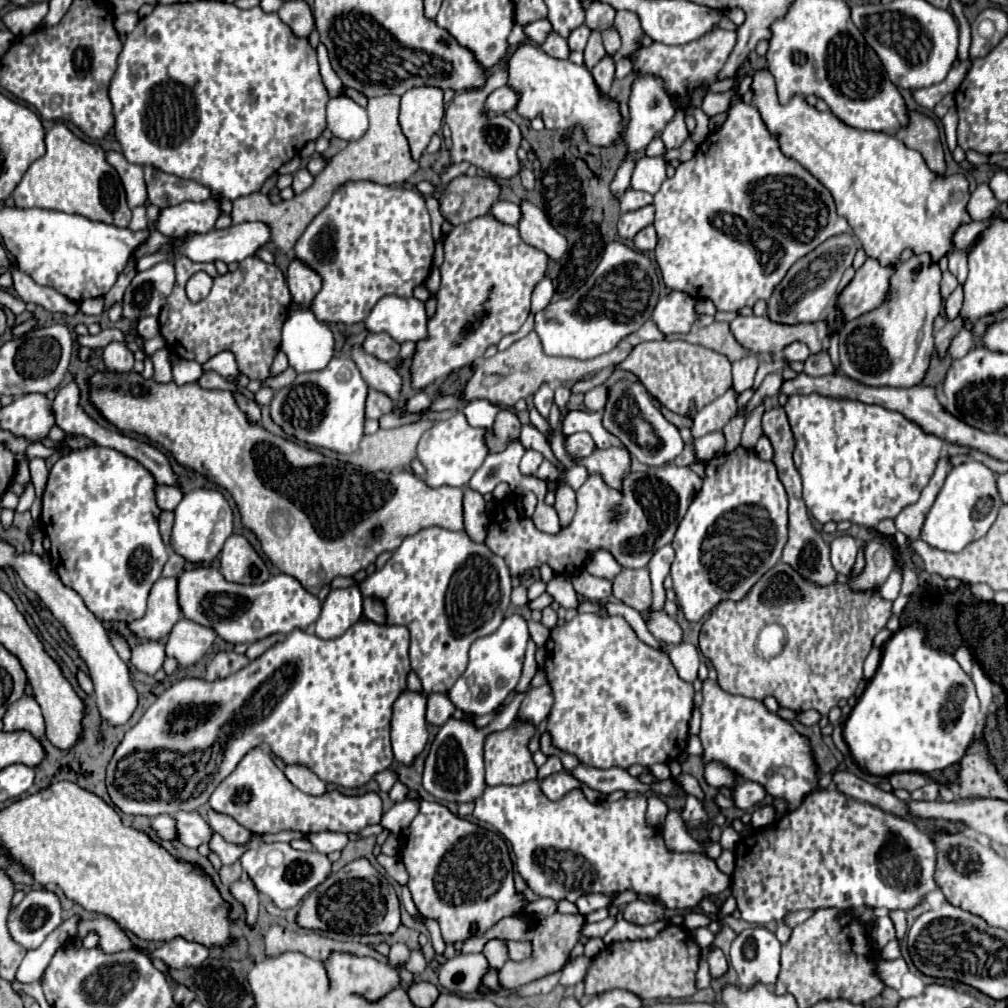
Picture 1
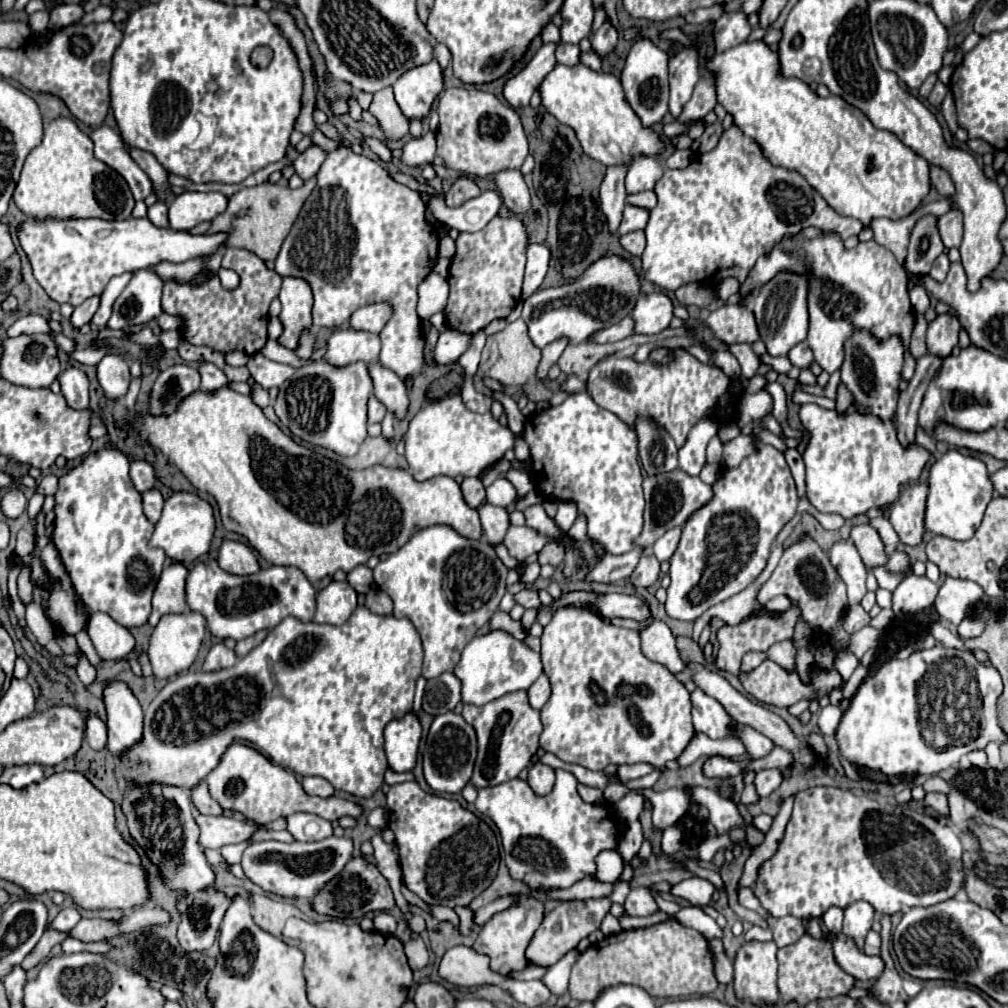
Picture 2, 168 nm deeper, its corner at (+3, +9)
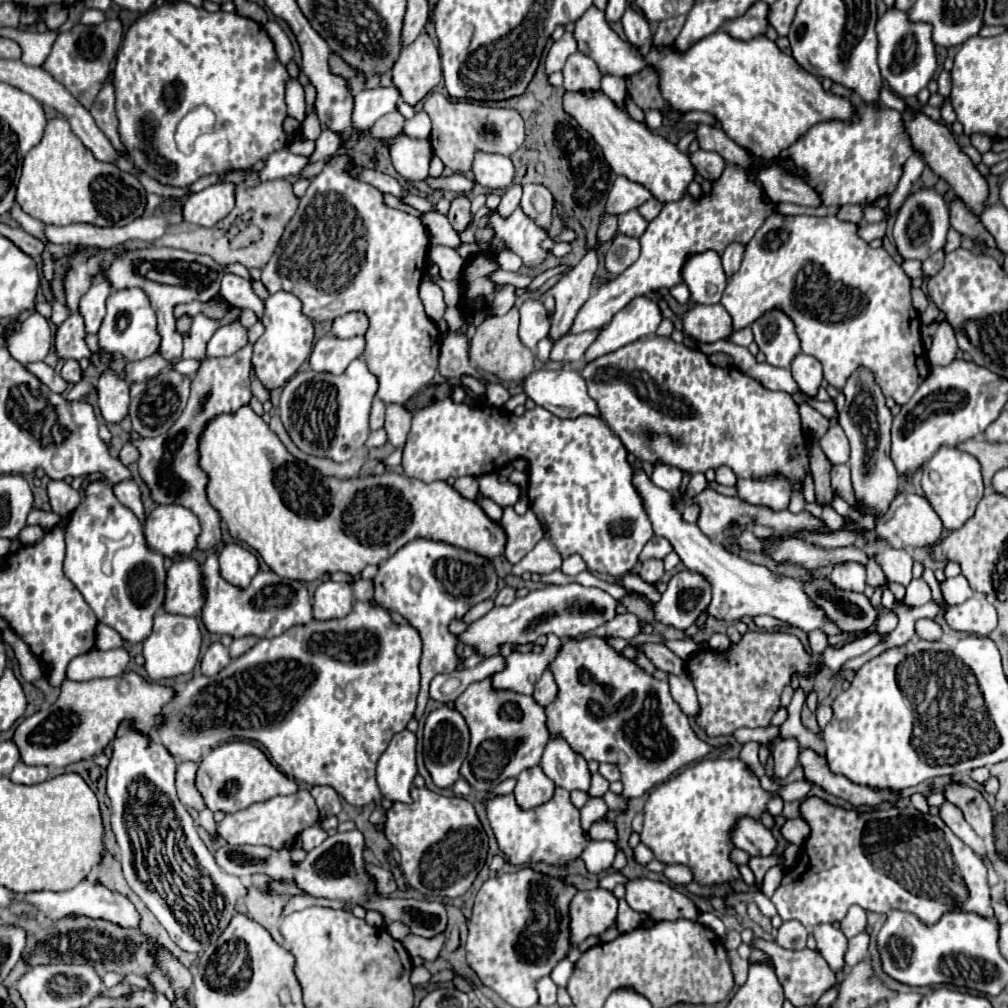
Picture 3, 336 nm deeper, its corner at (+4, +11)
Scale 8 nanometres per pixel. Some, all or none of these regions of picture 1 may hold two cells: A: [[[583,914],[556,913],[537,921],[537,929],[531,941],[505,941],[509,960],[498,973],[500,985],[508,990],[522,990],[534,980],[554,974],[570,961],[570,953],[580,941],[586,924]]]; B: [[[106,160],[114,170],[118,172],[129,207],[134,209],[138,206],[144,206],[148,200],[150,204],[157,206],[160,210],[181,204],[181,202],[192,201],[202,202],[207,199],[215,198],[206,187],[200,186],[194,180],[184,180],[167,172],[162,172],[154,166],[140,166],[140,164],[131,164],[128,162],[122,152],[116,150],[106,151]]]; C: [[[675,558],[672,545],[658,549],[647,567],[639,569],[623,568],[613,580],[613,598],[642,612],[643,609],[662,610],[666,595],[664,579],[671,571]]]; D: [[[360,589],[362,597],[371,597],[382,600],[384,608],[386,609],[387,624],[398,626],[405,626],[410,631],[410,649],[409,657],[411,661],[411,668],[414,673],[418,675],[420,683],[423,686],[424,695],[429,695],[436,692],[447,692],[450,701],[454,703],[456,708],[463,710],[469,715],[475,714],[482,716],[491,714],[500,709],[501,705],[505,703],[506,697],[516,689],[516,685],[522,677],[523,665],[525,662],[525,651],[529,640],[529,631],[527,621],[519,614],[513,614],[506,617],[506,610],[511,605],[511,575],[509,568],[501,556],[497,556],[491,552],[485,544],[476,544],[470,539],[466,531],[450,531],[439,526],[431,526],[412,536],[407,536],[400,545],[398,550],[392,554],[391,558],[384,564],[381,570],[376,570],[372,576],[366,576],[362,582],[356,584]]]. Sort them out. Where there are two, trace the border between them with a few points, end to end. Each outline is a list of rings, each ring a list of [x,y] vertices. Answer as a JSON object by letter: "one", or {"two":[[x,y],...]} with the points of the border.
{"A":{"two":[[531,941],[531,951],[527,957],[521,960],[509,959]]},"B":{"two":[[143,167],[142,175],[148,199]]},"C":{"two":[[647,567],[652,595],[651,606]]},"D":{"two":[[507,617],[491,633],[479,637],[469,647],[466,667],[447,692]]}}

